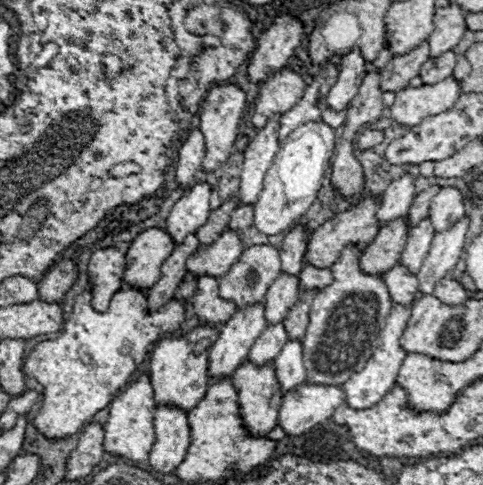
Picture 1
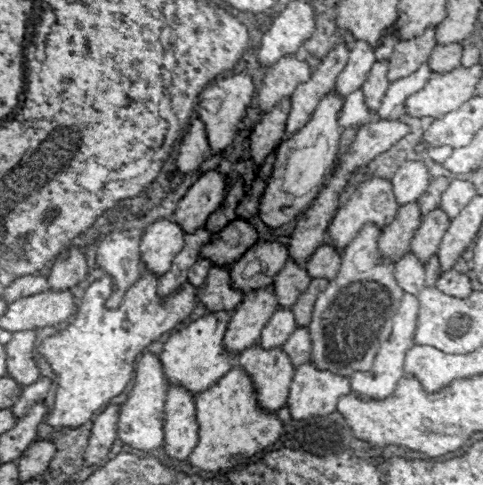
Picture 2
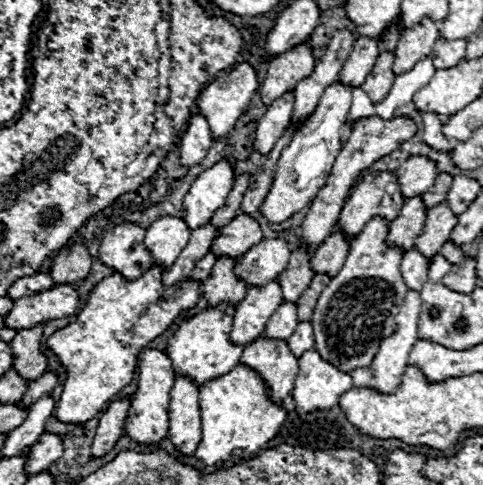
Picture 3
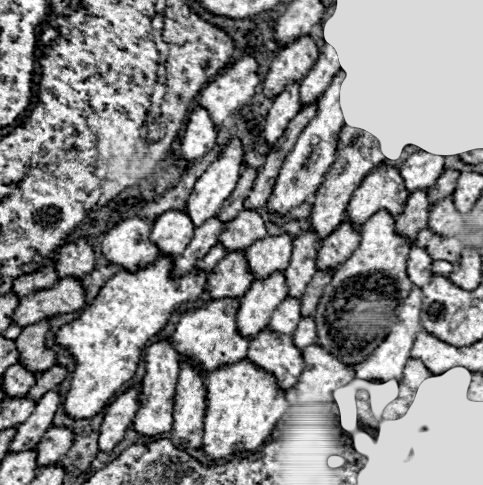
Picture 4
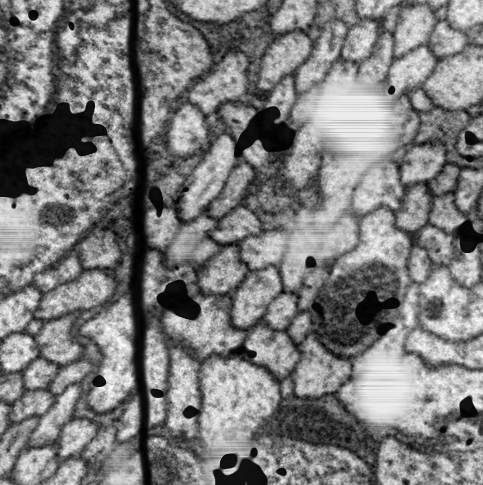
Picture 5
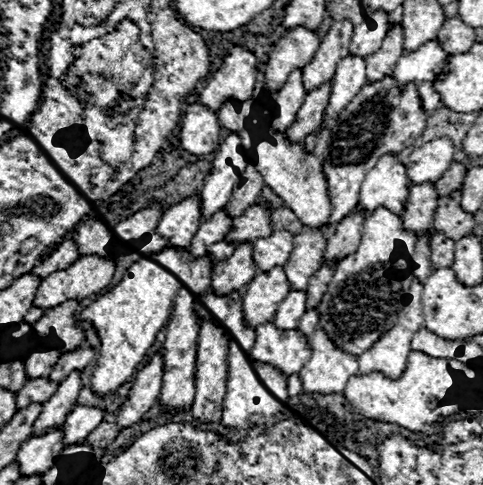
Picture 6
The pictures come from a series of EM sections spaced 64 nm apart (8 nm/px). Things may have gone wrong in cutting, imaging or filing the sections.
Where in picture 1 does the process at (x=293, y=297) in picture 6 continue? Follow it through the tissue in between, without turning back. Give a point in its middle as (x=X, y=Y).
(x=267, y=347)

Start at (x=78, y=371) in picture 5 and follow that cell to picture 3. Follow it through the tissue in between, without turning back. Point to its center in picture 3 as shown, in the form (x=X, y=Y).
(x=42, y=387)

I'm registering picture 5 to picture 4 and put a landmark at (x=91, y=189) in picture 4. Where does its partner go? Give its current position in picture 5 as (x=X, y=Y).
(x=109, y=188)

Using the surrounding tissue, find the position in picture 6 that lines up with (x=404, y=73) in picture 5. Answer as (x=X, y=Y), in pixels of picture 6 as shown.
(x=408, y=77)

